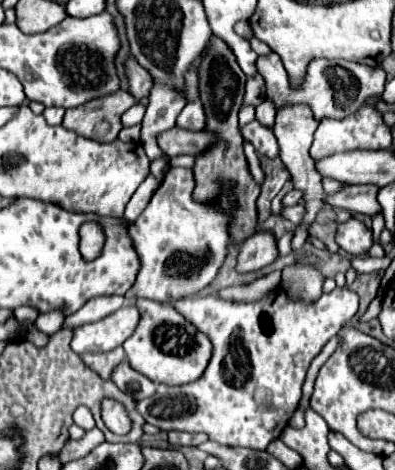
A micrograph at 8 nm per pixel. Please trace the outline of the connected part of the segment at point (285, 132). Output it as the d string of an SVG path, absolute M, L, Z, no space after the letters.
M281 107L277 111L277 121L273 127L273 133L275 133L277 143L279 143L279 157L285 163L285 167L289 169L295 189L303 191L303 201L305 201L305 215L303 215L301 225L295 229L295 235L293 235L293 251L301 251L301 247L307 239L307 229L323 207L321 197L325 191L321 185L321 175L315 169L315 159L311 159L311 155L309 155L315 127L317 127L317 123L315 123L315 119L311 119L311 115L307 115L307 107Z

